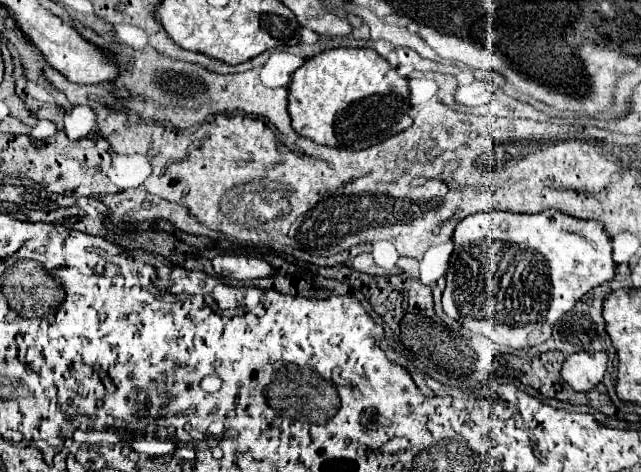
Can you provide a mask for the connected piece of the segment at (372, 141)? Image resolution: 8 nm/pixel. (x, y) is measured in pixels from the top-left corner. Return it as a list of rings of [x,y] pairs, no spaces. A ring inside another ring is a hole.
[[[335,48],[325,50],[313,58],[307,58],[305,64],[295,70],[291,84],[289,84],[289,116],[293,130],[303,136],[311,138],[323,146],[335,148],[349,148],[349,150],[365,150],[375,146],[403,130],[407,130],[413,120],[409,116],[409,80],[399,76],[395,68],[387,64],[371,48]]]

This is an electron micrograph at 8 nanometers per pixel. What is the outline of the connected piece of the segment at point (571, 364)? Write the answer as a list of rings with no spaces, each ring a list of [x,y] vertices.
[[[575,352],[563,362],[561,376],[577,392],[595,388],[607,370],[607,352]]]

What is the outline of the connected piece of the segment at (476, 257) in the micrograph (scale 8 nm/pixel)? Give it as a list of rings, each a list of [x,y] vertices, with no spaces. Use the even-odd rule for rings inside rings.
[[[487,210],[463,218],[453,234],[455,250],[449,260],[447,288],[443,292],[443,310],[465,328],[491,338],[509,348],[531,348],[551,338],[555,322],[569,312],[591,288],[615,278],[611,258],[611,238],[603,224],[579,220],[561,210],[543,210],[535,214],[515,214]]]

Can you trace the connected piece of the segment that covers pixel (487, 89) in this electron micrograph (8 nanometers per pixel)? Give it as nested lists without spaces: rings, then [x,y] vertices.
[[[473,80],[471,84],[467,86],[459,86],[457,92],[455,92],[455,100],[463,106],[469,106],[469,108],[475,108],[475,106],[481,106],[481,104],[487,104],[491,94],[495,94],[499,90],[497,84],[493,82],[485,82],[485,80]]]

